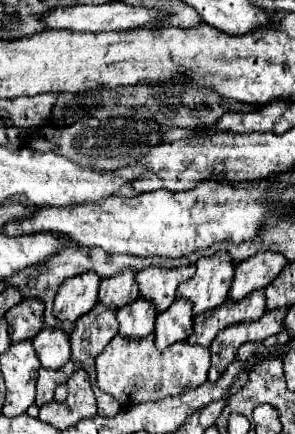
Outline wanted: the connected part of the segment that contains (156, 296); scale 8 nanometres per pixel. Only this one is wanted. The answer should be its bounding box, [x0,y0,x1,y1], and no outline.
[137,264,195,312]

